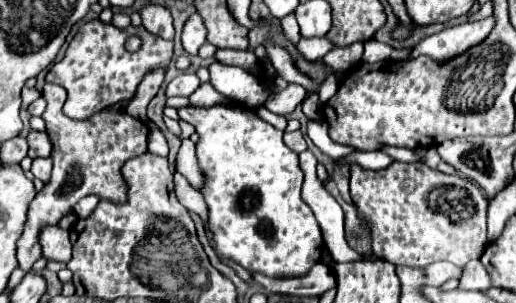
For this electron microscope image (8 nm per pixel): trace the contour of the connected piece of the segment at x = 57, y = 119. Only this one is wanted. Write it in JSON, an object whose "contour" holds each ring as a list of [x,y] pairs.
{"contour":[[[54,83],[44,85],[42,97],[48,101],[48,107],[42,117],[46,121],[46,131],[52,141],[54,171],[52,171],[52,179],[30,203],[28,223],[18,241],[18,265],[24,271],[30,271],[34,261],[42,257],[42,249],[40,249],[40,243],[36,241],[36,233],[40,233],[44,225],[56,225],[64,215],[72,213],[74,205],[82,197],[98,195],[102,199],[110,199],[116,203],[126,201],[126,185],[124,185],[120,169],[128,159],[138,157],[148,149],[146,137],[150,131],[146,123],[128,115],[122,109],[118,111],[104,109],[84,121],[70,119],[62,113],[62,105],[66,101],[66,89]]]}

